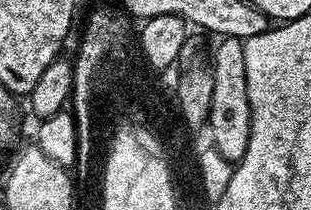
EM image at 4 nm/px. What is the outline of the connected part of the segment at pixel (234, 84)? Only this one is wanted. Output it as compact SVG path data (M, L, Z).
M223 38L220 46L213 50L210 63L213 76L213 98L209 106L206 125L211 126L210 145L225 158L238 164L249 148L251 135L251 105L245 76L245 48L238 38Z

